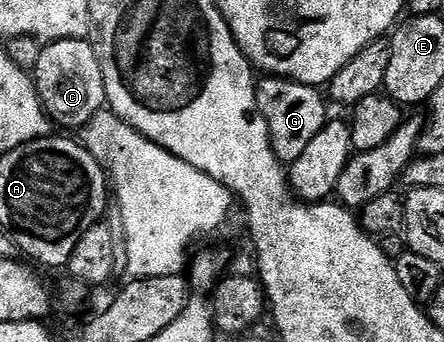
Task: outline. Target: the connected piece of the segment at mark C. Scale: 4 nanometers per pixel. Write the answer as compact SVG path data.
M90 40L52 41L43 45L41 59L33 74L35 90L43 111L56 126L82 130L104 108L107 92L101 75L101 63Z

